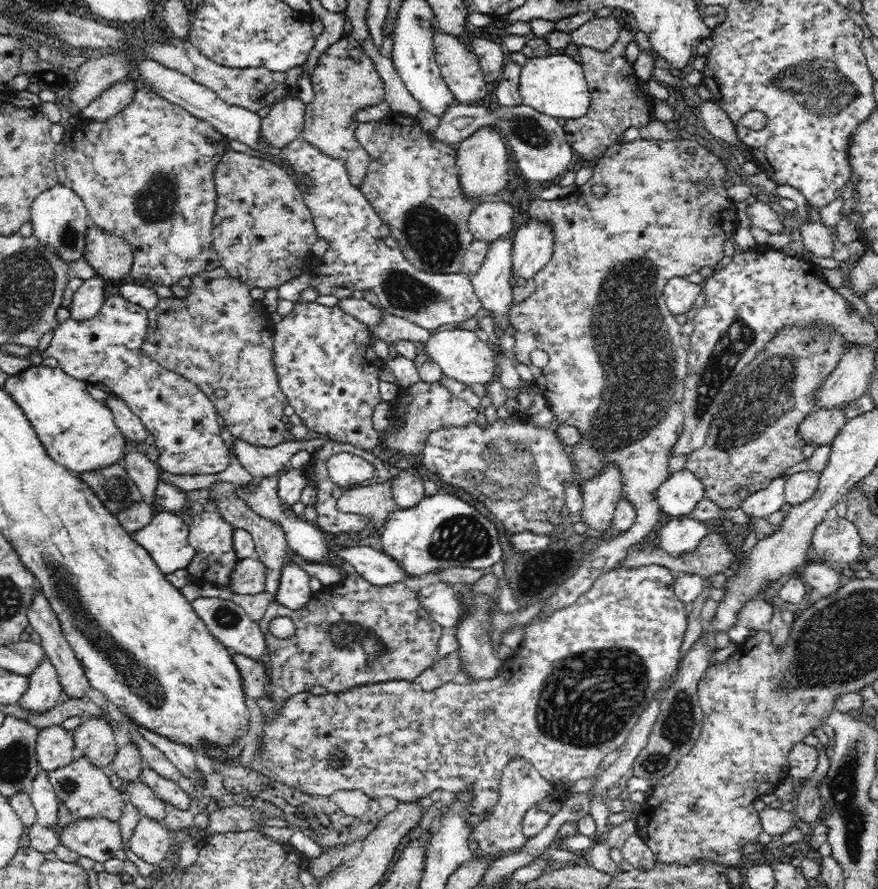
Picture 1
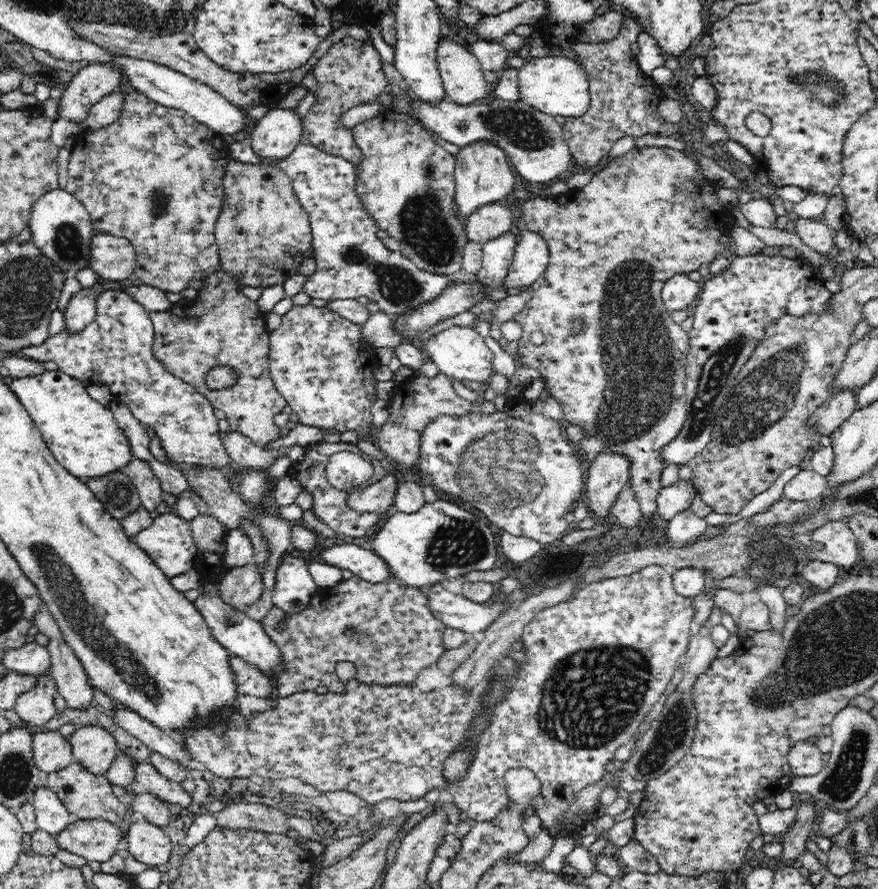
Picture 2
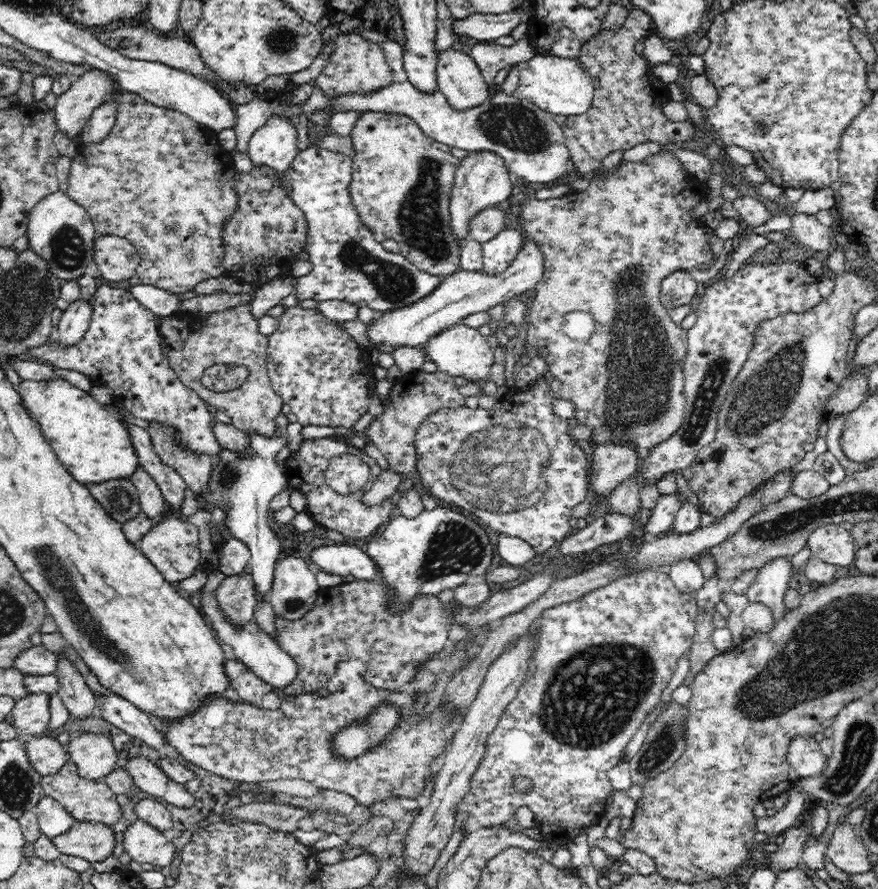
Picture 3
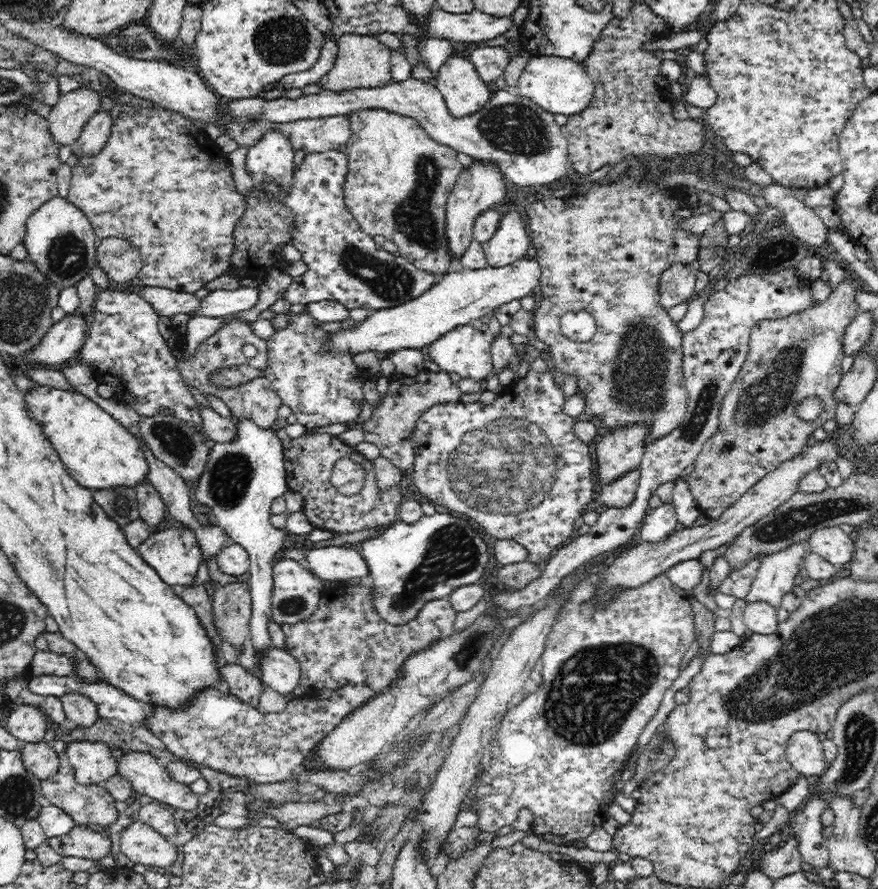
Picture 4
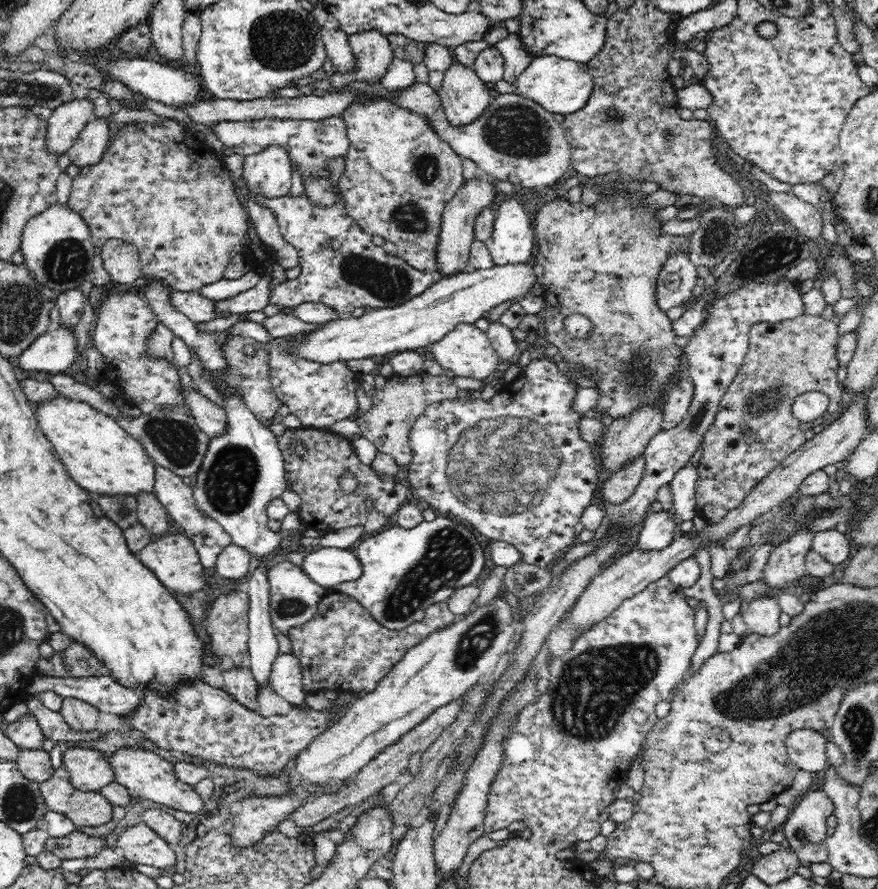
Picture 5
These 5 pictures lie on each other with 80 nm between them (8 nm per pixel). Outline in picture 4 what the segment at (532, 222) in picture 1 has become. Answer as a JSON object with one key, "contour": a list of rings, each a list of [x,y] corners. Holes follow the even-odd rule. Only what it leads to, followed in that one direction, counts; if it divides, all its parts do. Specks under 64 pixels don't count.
{"contour":[[[533,252],[498,269],[487,267],[448,272],[439,277],[437,284],[419,298],[394,309],[370,311],[364,322],[332,333],[327,346],[331,346],[331,350],[351,350],[351,354],[368,350],[393,353],[402,348],[420,349],[426,344],[432,344],[456,326],[477,324],[484,315],[490,315],[496,308],[532,295],[539,286],[540,278],[540,265]]]}

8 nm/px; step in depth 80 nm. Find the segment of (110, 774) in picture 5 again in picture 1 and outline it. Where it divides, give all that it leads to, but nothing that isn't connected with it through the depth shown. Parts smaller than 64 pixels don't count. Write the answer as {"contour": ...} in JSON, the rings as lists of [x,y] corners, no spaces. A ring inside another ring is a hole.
{"contour":[[[86,718],[73,731],[77,757],[88,756],[92,764],[104,769],[110,765],[119,750],[114,738],[114,730],[107,718]]]}

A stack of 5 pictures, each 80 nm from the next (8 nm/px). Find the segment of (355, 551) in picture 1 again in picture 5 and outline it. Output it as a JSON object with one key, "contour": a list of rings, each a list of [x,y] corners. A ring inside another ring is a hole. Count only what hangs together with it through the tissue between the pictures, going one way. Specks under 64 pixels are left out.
{"contour":[[[320,547],[304,556],[301,566],[314,582],[325,589],[350,583],[363,574],[362,563],[351,548]]]}

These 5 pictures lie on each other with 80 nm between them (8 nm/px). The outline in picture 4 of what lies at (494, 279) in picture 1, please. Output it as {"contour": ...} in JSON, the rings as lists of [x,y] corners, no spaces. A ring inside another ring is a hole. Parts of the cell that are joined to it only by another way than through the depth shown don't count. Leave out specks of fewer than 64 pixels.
{"contour":[[[518,212],[504,214],[496,233],[483,244],[488,267],[502,268],[524,258],[532,252],[531,239]]]}

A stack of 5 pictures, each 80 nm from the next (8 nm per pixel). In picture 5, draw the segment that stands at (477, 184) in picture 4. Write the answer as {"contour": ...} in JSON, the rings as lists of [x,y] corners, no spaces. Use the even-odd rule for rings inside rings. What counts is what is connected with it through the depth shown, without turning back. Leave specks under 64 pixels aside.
{"contour":[[[468,180],[466,184],[461,183],[460,192],[456,192],[448,200],[448,204],[444,209],[440,231],[440,244],[437,254],[439,254],[439,268],[435,273],[436,278],[444,278],[448,275],[456,275],[464,273],[468,270],[469,253],[472,242],[475,239],[474,227],[476,217],[482,209],[492,204],[496,190],[492,186],[492,182],[488,180]]]}

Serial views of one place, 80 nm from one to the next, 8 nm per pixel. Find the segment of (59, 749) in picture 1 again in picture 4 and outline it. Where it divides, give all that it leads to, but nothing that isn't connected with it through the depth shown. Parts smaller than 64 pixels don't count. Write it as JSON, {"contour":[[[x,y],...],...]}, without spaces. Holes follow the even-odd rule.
{"contour":[[[41,741],[40,743],[26,743],[22,745],[22,760],[24,767],[28,772],[31,772],[44,781],[53,774],[56,774],[60,767],[59,757],[56,755],[51,744]]]}

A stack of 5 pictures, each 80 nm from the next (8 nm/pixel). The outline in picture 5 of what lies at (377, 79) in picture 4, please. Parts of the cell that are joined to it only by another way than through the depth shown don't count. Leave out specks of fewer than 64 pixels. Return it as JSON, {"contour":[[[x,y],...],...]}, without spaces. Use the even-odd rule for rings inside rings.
{"contour":[[[370,30],[367,33],[357,33],[347,38],[353,67],[340,69],[329,76],[331,85],[335,88],[343,87],[356,80],[366,81],[368,84],[382,81],[387,68],[392,62],[392,46],[387,36]]]}

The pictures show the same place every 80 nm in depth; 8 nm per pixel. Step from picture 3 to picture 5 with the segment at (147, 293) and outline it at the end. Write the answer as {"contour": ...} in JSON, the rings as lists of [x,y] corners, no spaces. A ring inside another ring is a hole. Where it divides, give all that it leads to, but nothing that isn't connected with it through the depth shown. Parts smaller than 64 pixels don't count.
{"contour":[[[174,291],[171,294],[171,304],[176,311],[184,314],[188,319],[196,322],[210,322],[210,320],[228,317],[229,314],[217,312],[215,302],[201,296],[198,291]]]}

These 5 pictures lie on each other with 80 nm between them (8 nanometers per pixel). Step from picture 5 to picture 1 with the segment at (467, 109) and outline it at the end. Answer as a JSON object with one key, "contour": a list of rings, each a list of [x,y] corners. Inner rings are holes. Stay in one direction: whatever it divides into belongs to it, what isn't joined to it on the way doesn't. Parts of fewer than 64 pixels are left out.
{"contour":[[[432,27],[434,54],[443,79],[458,103],[482,103],[488,94],[486,81],[476,54],[452,34]]]}

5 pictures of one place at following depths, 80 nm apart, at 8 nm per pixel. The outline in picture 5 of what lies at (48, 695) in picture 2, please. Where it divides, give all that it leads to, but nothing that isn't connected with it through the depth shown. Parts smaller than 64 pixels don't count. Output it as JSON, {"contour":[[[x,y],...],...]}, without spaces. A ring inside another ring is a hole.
{"contour":[[[29,713],[6,728],[6,736],[14,742],[20,751],[41,750],[45,740],[43,728],[36,716]]]}

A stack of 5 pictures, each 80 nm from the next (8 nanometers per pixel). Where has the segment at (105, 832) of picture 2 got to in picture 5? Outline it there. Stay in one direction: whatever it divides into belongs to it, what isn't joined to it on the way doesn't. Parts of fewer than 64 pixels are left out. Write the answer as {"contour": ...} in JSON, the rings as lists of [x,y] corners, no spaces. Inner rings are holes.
{"contour":[[[75,830],[64,838],[49,836],[45,842],[45,850],[56,855],[62,861],[90,858],[90,856],[100,854],[104,848],[106,848],[104,837],[89,836]]]}

